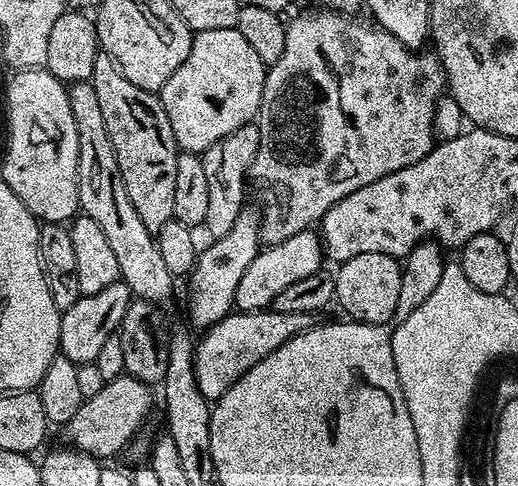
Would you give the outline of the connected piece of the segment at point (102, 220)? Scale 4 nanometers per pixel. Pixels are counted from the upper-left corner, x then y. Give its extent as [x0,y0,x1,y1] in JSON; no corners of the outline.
[67,81,177,303]

